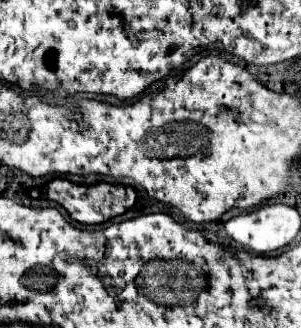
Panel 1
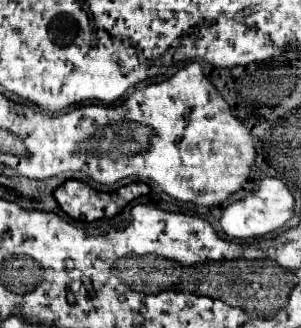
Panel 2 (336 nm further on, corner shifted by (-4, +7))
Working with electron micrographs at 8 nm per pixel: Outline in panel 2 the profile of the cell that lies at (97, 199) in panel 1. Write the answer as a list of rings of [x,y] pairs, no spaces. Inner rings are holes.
[[[66,181],[62,187],[56,189],[54,197],[60,203],[62,211],[74,219],[96,221],[104,217],[118,215],[130,201],[138,199],[140,195],[148,195],[146,183],[132,183],[118,191],[104,193],[96,191],[80,181]]]

